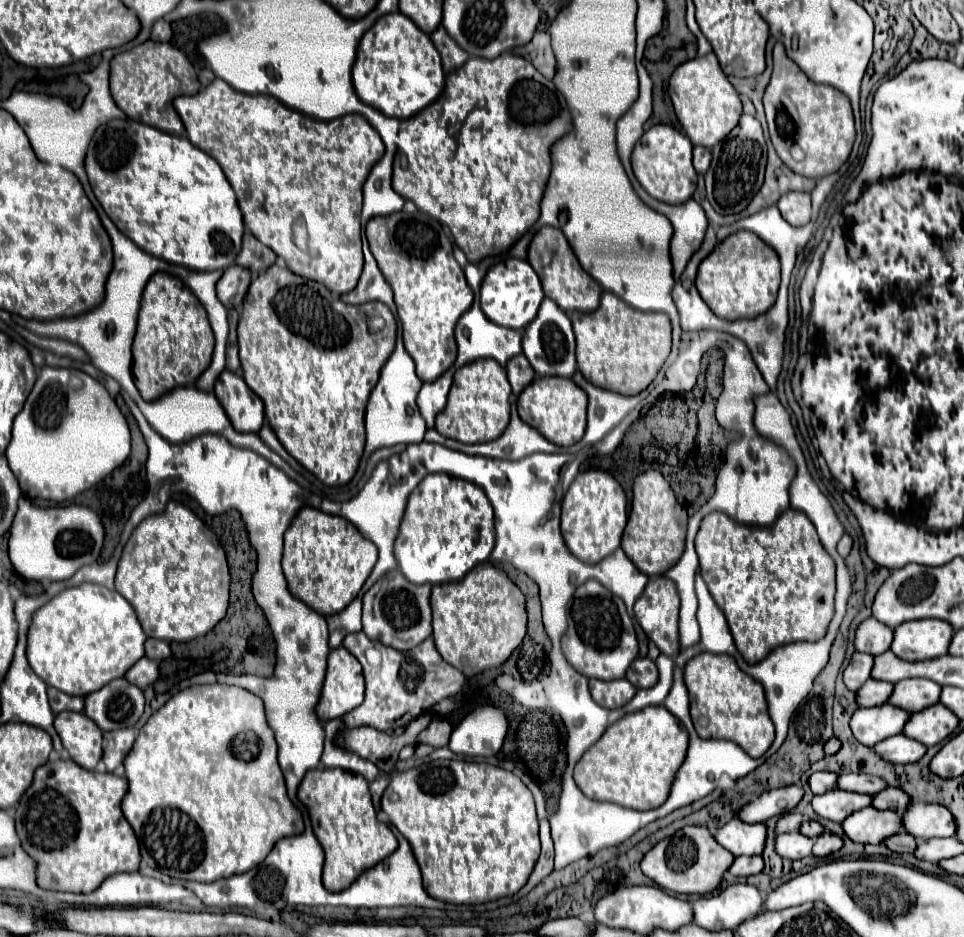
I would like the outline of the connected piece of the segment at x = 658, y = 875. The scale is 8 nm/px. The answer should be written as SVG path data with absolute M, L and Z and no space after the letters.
M688 826L686 834L696 842L696 848L698 848L696 862L688 870L674 872L674 870L670 870L666 866L666 846L668 846L668 840L662 840L650 852L646 852L646 856L642 858L642 864L640 864L642 872L648 878L652 878L658 886L662 886L662 888L666 888L670 892L676 892L676 894L708 894L708 892L714 892L720 886L726 868L732 866L734 854L730 854L724 846L720 846L716 842L714 834L706 826Z

